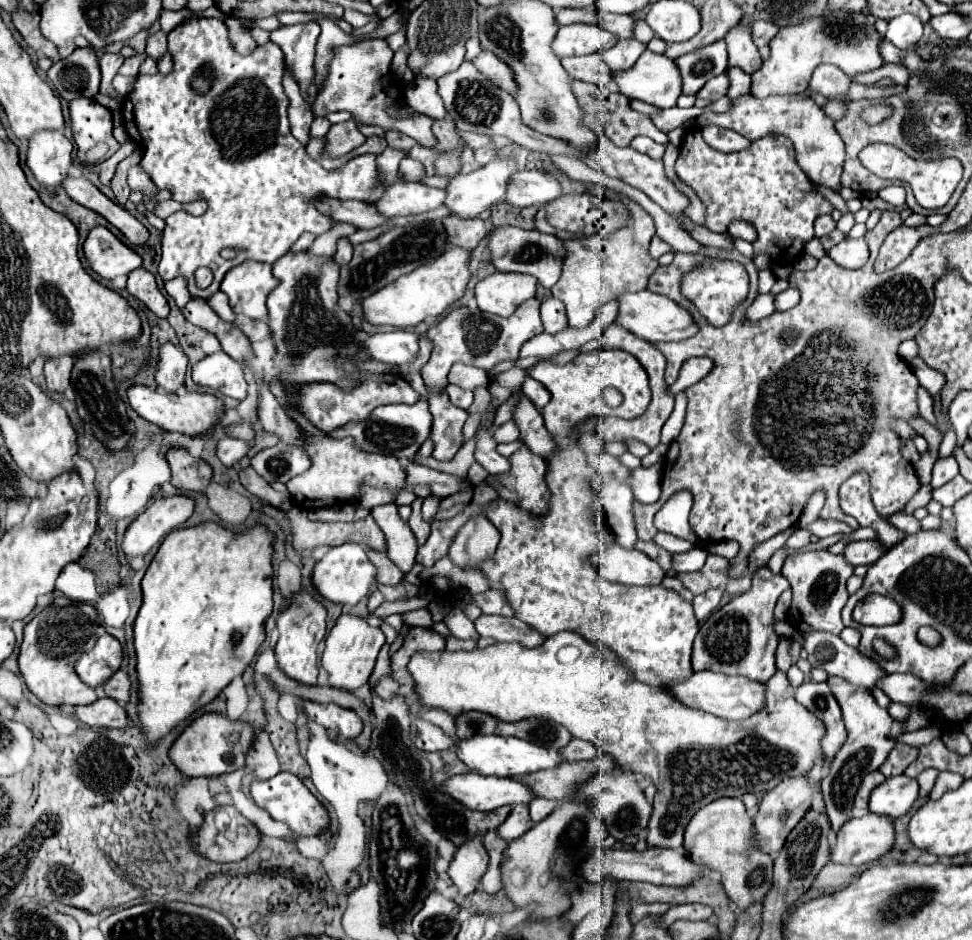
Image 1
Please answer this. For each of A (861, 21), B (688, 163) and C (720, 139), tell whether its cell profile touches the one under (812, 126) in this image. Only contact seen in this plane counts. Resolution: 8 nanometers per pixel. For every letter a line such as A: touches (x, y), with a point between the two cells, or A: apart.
A: touches (773, 94)
B: touches (793, 152)
C: touches (729, 129)

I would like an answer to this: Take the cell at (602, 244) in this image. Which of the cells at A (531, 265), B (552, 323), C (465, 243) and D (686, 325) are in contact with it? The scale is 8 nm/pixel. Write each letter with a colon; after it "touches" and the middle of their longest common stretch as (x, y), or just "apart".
A: touches (561, 264)
B: touches (564, 308)
C: apart
D: touches (627, 292)

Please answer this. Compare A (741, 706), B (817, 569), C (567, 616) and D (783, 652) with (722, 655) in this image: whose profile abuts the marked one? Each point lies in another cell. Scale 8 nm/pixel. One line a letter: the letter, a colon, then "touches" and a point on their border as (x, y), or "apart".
A: touches (729, 674)
B: touches (785, 579)
C: touches (692, 647)
D: touches (775, 654)

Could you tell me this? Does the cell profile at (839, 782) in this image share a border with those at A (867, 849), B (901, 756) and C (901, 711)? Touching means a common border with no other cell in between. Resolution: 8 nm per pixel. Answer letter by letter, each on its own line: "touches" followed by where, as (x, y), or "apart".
A: touches (841, 826)
B: touches (887, 756)
C: touches (897, 719)

